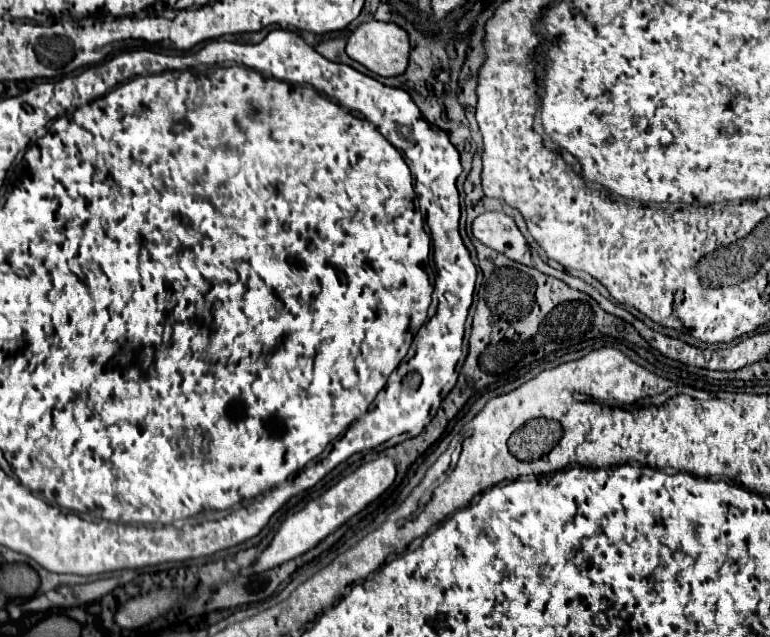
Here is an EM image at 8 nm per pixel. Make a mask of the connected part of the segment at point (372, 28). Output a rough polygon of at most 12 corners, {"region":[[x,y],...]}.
{"region":[[363,22],[347,56],[379,76],[403,74],[409,34],[393,22]]}

